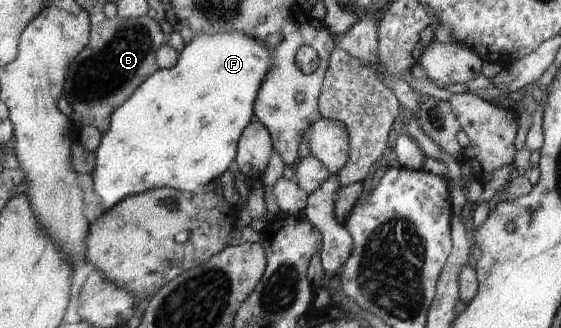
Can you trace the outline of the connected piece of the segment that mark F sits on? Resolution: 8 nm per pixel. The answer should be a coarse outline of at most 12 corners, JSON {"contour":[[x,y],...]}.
{"contour":[[242,31],[185,44],[113,110],[103,212],[219,180],[273,64]]}

